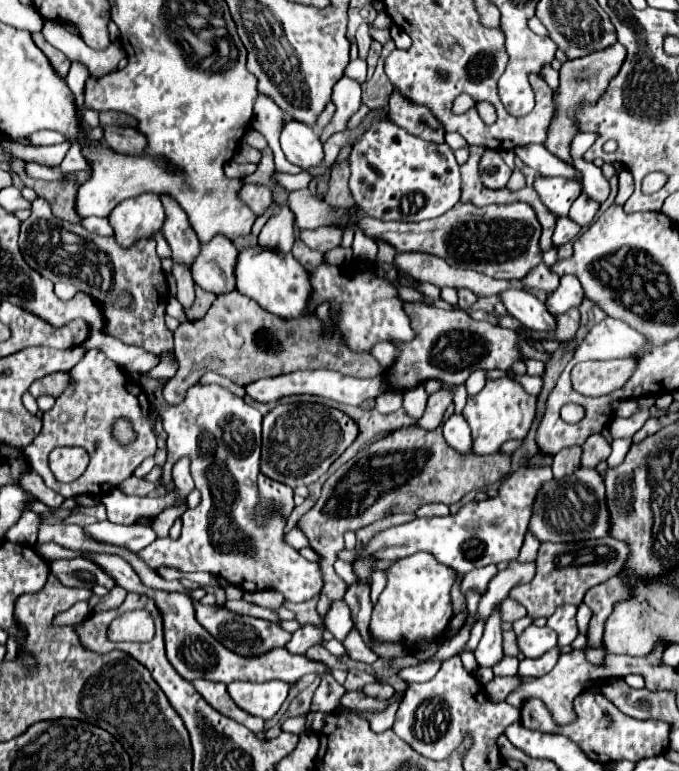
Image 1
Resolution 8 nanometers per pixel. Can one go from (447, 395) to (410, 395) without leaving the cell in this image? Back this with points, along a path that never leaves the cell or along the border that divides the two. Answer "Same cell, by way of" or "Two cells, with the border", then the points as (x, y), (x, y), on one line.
Two cells, with the border (418, 421), (419, 418), (421, 418), (421, 416), (423, 415), (423, 412), (425, 411), (428, 395)

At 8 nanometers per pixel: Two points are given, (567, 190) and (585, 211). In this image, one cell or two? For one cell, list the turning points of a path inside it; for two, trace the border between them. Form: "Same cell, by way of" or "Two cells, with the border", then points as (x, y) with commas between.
Two cells, with the border (568, 216), (569, 210), (571, 209), (573, 202), (579, 197), (579, 194), (581, 194), (582, 191)

